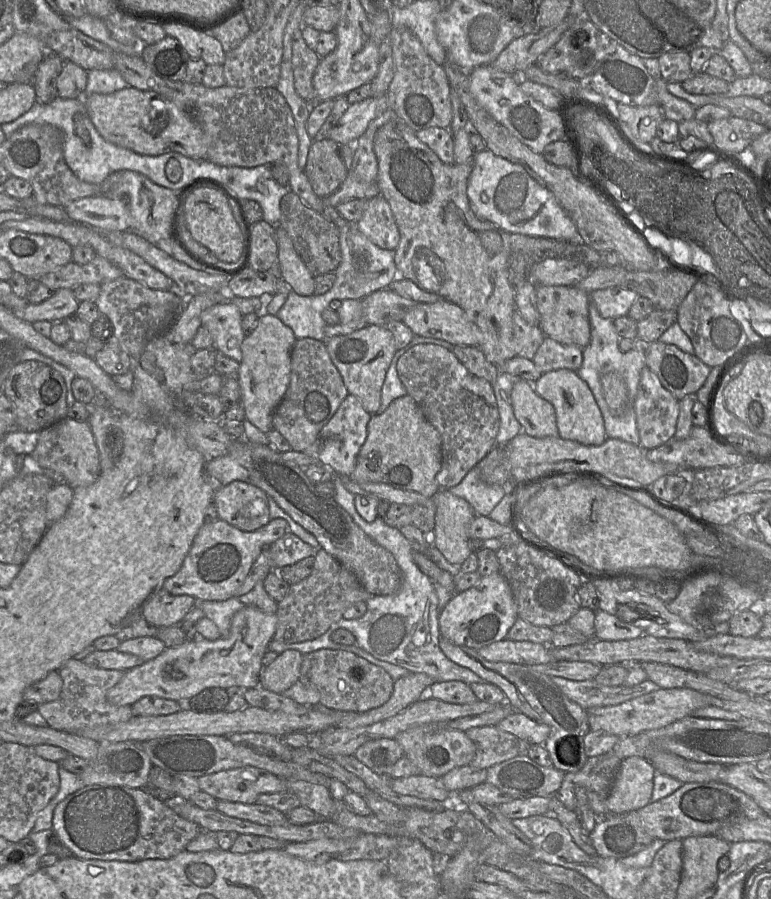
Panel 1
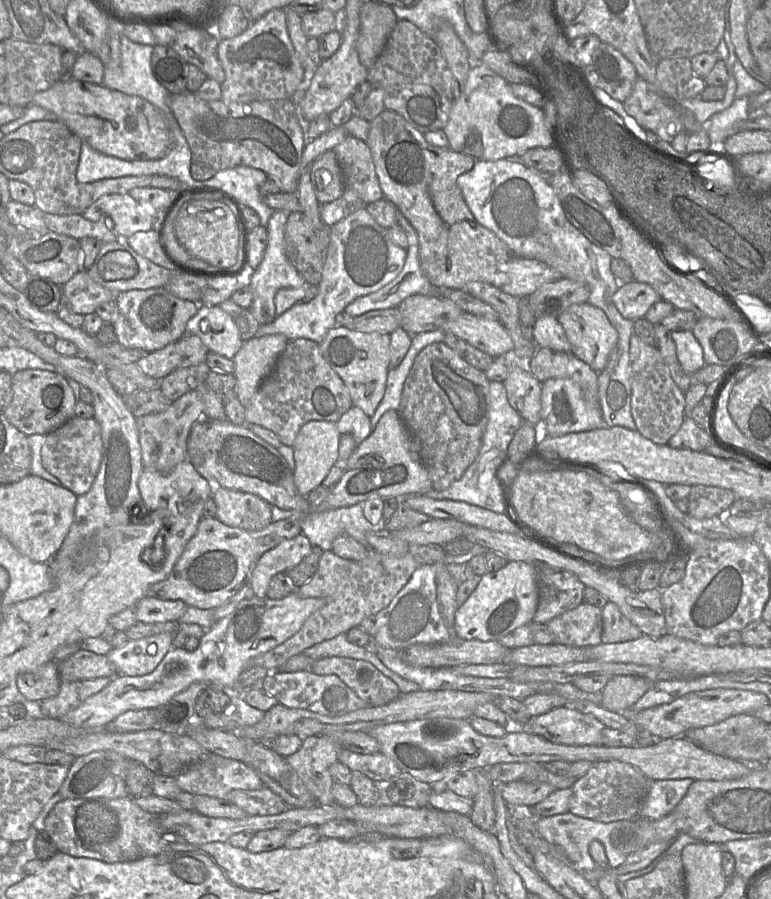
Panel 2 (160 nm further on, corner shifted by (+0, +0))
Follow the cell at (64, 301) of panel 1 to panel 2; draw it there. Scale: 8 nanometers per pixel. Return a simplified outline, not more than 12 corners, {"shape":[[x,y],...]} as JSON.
{"shape":[[86,270],[61,290],[72,311],[94,313],[120,293],[95,282]]}

